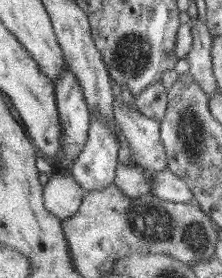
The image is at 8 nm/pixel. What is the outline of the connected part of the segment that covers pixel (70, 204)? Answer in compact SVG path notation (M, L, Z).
M63 172L57 175L50 174L43 198L47 210L64 222L77 213L85 193L69 172Z

